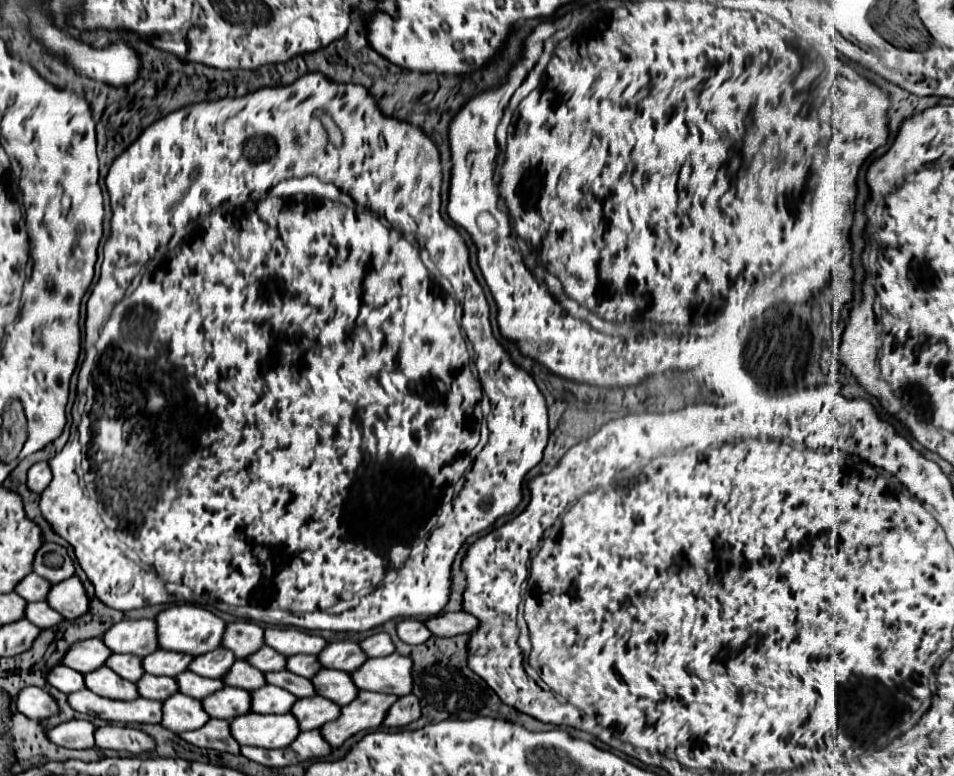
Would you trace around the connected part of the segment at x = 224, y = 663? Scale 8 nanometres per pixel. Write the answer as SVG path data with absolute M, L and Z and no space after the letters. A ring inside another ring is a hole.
M221 648L213 650L213 654L201 654L201 658L195 658L191 670L205 678L223 678L231 670L235 660L237 658L231 650Z

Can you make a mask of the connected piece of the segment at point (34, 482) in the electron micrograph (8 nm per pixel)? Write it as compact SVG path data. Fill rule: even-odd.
M37 462L35 466L29 468L29 478L27 478L27 486L41 494L45 490L45 486L51 482L51 468L47 462Z

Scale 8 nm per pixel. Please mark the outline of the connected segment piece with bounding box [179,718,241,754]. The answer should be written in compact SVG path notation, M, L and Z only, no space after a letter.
M209 720L207 726L193 730L193 732L183 732L179 734L183 740L187 740L193 746L199 748L213 748L219 752L231 752L239 754L239 742L231 736L231 726L227 720Z

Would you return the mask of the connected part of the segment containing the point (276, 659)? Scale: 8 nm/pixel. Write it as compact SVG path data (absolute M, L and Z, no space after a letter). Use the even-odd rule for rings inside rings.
M269 646L257 650L257 654L253 654L253 658L247 658L247 662L253 662L253 666L257 666L261 672L275 672L287 668L287 656L279 654Z

